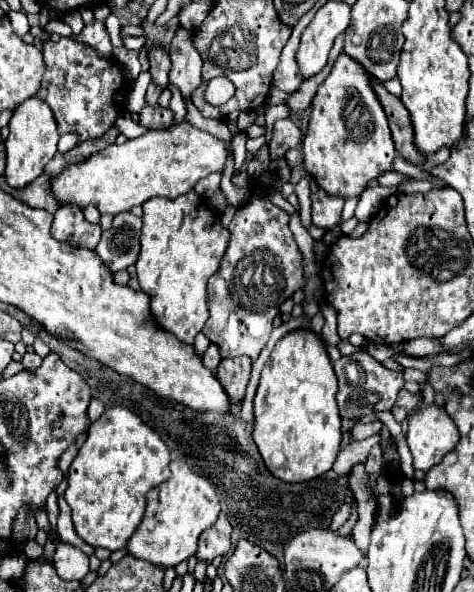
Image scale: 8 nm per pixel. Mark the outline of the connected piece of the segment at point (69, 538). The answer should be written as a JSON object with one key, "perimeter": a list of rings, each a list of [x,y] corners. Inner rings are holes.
{"perimeter":[[[58,496],[58,504],[60,504],[60,518],[58,518],[58,534],[60,534],[60,540],[62,542],[66,542],[66,544],[74,544],[78,550],[82,550],[84,554],[92,554],[94,552],[94,548],[92,546],[88,546],[88,544],[84,544],[84,540],[76,534],[76,530],[74,530],[74,526],[72,526],[72,514],[70,514],[70,506],[66,504],[66,500],[62,498],[62,496]]]}

